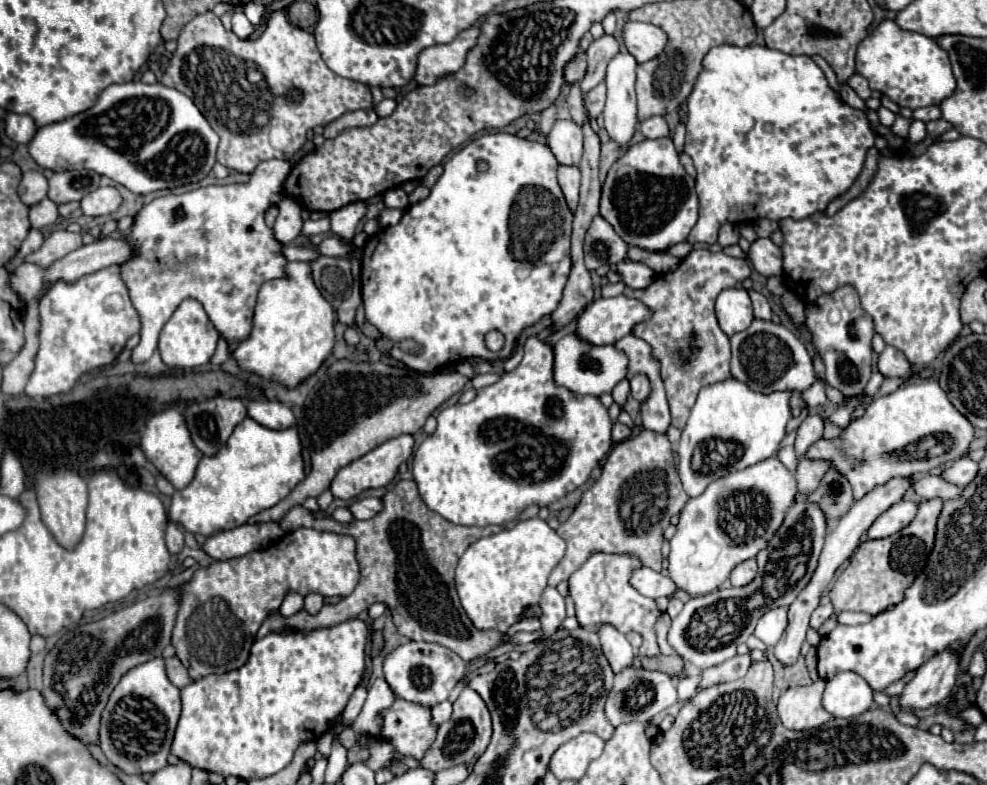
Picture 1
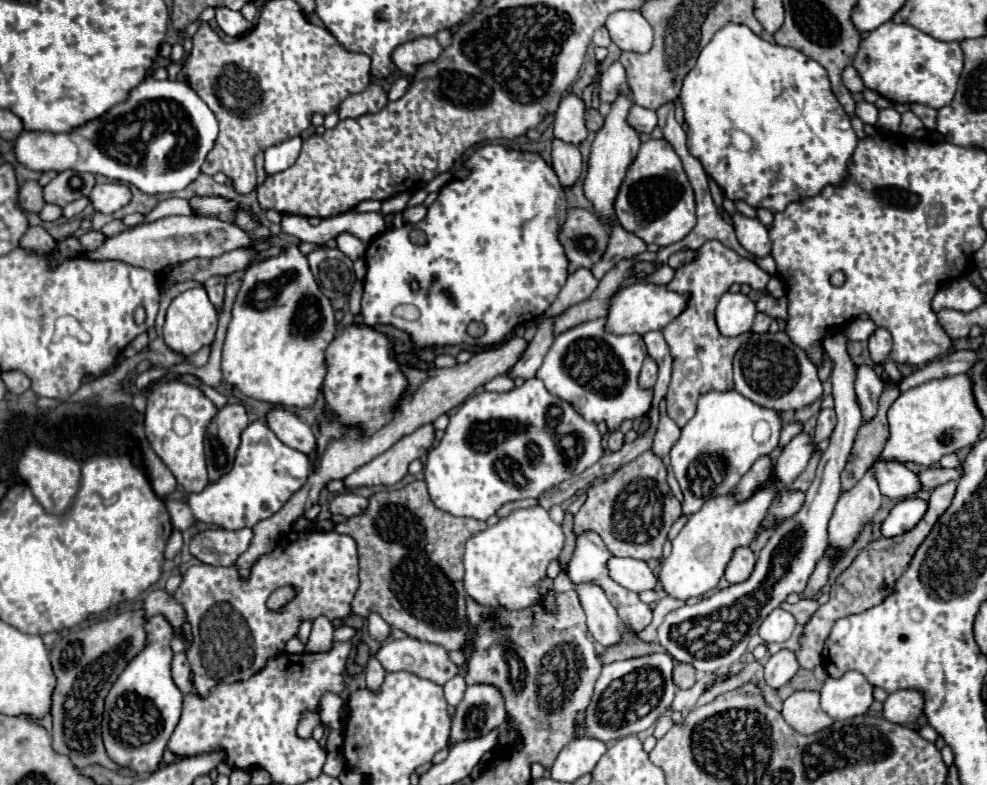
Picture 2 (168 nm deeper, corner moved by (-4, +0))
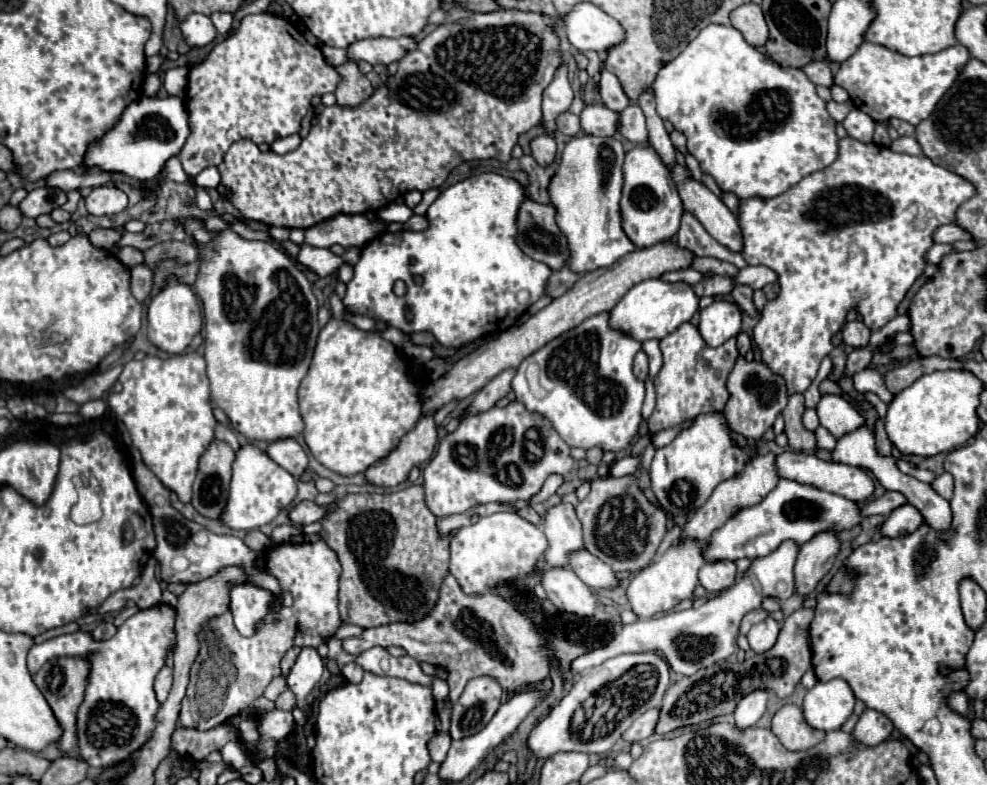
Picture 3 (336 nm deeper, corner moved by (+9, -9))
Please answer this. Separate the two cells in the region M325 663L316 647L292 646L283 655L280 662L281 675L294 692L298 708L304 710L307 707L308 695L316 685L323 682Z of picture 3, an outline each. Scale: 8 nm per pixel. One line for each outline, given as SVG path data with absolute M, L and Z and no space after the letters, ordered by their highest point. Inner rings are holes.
M292 646L285 652L285 655L283 655L283 658L280 662L280 670L282 677L287 681L288 673L290 673L290 668L292 667L292 664L295 664L295 661L297 661L297 658L299 656L299 653L301 653L302 647L299 646Z
M302 647L286 681L286 685L291 687L295 694L298 708L304 710L307 707L308 695L316 685L323 682L325 663L323 657L317 653L316 647Z

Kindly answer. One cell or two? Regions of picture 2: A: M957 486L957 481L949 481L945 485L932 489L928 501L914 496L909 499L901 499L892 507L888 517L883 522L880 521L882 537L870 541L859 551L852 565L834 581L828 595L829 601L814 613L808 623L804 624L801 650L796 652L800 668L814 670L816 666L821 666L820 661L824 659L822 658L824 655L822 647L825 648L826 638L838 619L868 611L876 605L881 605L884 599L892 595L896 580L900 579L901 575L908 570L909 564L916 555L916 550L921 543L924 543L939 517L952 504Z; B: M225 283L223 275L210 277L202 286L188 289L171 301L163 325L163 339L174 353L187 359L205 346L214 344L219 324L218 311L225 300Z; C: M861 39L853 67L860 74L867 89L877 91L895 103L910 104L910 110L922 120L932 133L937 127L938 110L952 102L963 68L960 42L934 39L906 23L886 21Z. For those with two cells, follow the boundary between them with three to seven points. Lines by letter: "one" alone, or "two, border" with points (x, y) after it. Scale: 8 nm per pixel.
A: two, border (927, 501), (925, 513), (911, 529), (895, 536), (882, 536)
B: two, border (203, 285), (205, 293), (217, 312)
C: two, border (910, 104), (921, 103), (932, 106), (937, 110)

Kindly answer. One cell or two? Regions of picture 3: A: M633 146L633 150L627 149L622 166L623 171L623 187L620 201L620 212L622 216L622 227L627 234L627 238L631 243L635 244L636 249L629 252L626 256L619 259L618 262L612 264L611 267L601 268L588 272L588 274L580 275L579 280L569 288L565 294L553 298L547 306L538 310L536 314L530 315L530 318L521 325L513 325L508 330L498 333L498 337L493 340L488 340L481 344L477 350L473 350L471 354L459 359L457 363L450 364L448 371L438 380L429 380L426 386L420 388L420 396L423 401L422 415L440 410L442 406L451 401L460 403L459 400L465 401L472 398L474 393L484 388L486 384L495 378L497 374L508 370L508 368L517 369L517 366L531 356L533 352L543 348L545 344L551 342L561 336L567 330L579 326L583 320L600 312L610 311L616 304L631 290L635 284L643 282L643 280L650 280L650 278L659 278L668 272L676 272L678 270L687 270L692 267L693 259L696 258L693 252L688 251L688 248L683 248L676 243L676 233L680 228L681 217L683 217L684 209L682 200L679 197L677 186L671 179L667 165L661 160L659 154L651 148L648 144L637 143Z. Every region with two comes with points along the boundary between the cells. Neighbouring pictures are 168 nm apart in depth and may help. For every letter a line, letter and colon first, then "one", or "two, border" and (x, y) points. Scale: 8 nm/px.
A: two, border (674, 240), (665, 239), (653, 245), (636, 248)

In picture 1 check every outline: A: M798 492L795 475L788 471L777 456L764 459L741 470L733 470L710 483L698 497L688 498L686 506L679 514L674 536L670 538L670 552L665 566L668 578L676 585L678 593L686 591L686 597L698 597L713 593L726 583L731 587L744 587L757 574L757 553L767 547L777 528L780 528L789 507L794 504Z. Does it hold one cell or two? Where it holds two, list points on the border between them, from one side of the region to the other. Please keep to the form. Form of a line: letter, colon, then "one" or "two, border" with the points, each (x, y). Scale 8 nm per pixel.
A: two, border (754, 558), (742, 560), (729, 573), (728, 582)

